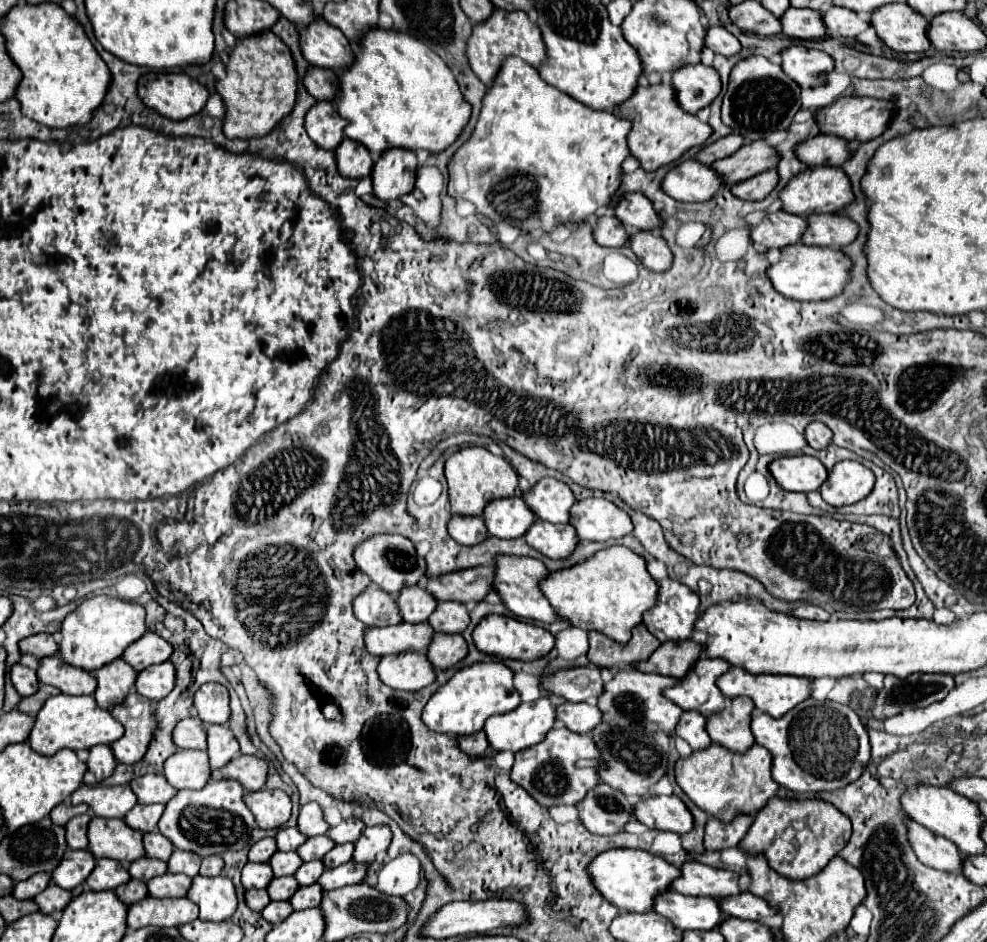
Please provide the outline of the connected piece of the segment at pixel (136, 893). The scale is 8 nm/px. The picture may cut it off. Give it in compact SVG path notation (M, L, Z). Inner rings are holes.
M132 880L132 882L128 882L126 886L118 886L118 890L114 890L114 892L116 892L116 896L118 896L126 906L136 904L136 902L140 902L142 898L148 896L146 882L138 882L138 880Z

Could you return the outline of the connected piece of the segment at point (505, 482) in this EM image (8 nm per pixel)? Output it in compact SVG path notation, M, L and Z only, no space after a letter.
M466 446L454 452L446 464L444 464L444 476L448 482L448 494L450 494L450 510L452 514L462 516L480 516L486 502L494 498L508 498L508 496L520 496L522 490L518 486L518 474L512 470L512 466L502 456L494 456L490 450L482 446Z

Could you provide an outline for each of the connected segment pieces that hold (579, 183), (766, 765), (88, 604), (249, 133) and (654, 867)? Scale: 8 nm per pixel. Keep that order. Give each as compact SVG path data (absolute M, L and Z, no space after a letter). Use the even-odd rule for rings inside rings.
M508 56L482 98L482 110L472 136L448 162L448 196L474 204L476 212L492 220L504 220L522 232L550 232L564 222L580 224L598 208L608 206L620 186L620 164L630 156L626 136L632 122L612 112L590 110L582 102L554 90L538 78L538 70L522 58Z
M710 744L704 750L692 752L688 758L678 758L674 776L684 794L702 808L708 816L730 822L736 814L756 814L772 796L776 796L778 784L770 774L770 752L758 744L750 746L744 754L730 752L720 744Z
M92 596L86 598L72 614L68 614L62 622L62 642L60 642L60 656L70 662L72 666L84 668L88 672L102 668L106 662L118 660L124 650L144 636L146 628L146 610L128 600L112 598L112 596Z
M272 32L244 36L230 48L226 76L216 80L216 92L222 96L226 114L222 118L226 138L256 138L272 130L282 116L290 114L296 96L296 68L290 50Z
M616 848L606 850L594 858L590 864L590 876L600 890L600 894L620 910L626 912L650 912L654 910L654 898L666 890L670 884L680 878L680 868L668 864L664 858L654 856L646 850L632 850L632 848Z

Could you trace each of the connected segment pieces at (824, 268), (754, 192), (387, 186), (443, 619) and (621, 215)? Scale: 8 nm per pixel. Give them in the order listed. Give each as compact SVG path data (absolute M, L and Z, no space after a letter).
M802 242L784 246L780 250L782 258L772 264L766 274L772 282L772 286L786 298L792 300L828 300L832 296L838 296L848 278L850 278L850 260L840 250L822 248L822 246L806 246Z
M766 170L756 174L754 178L734 184L730 190L736 198L742 198L742 200L764 200L774 190L776 184L778 184L778 172Z
M394 148L380 154L380 158L374 162L372 168L372 186L374 194L388 202L398 200L402 194L408 194L414 190L416 182L416 154L414 150L406 148Z
M440 602L432 616L428 618L428 624L434 630L442 630L446 634L462 632L468 626L468 622L470 622L468 610L464 604L458 602Z
M640 192L624 194L618 200L618 204L614 208L614 214L624 224L624 228L628 232L634 232L634 230L656 230L656 228L662 226L662 220L654 212L652 202Z

